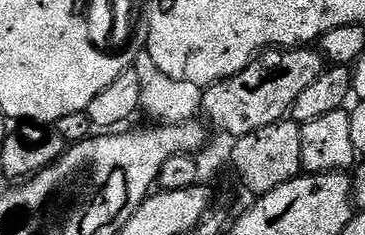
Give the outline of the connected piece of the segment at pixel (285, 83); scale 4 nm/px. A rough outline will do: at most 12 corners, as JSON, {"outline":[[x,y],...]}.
{"outline":[[267,49],[205,87],[211,127],[283,121],[320,77],[317,49]]}

